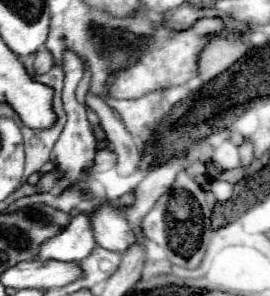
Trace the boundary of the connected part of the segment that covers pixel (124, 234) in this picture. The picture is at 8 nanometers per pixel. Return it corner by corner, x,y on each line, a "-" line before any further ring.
98,201
100,207
92,213
92,229
96,243
114,253
126,253
134,245
134,229
130,229
126,217
110,207
104,201

